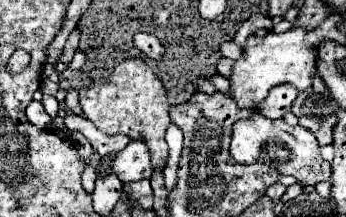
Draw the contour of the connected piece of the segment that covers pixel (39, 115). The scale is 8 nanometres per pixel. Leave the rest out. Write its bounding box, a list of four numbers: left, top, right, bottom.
[26,101,52,127]

